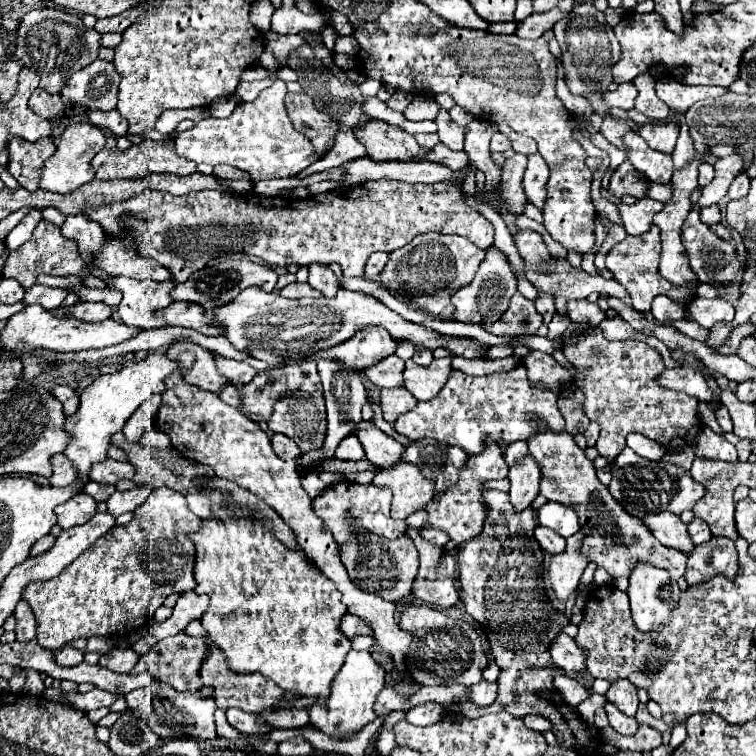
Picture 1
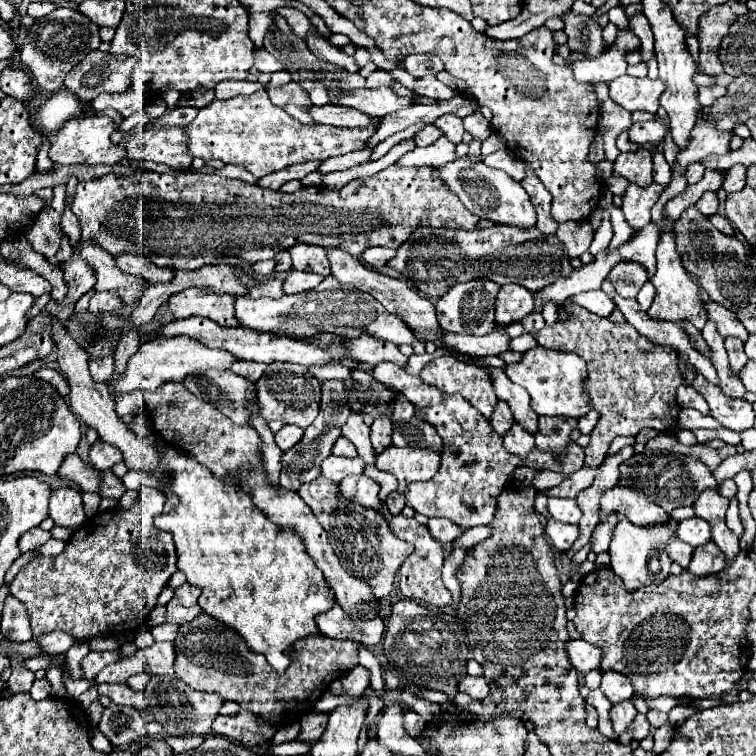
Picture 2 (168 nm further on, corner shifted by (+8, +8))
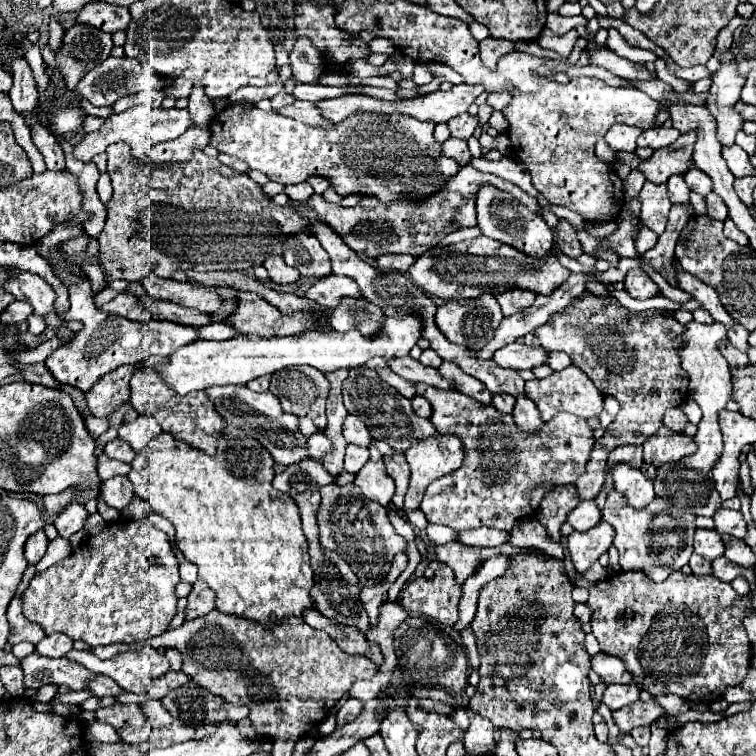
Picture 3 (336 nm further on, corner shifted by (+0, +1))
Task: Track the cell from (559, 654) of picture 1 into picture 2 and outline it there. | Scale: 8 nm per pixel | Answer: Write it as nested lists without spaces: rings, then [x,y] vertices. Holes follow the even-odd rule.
[[[575,639],[567,643],[567,653],[571,657],[571,663],[575,665],[575,669],[579,673],[587,673],[593,669],[601,667],[601,649],[583,641],[583,639]]]

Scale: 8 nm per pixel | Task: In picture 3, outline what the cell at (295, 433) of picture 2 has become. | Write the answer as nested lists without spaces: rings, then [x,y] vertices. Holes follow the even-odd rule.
[[[313,434],[305,442],[305,450],[311,452],[311,458],[323,458],[331,448],[331,440],[323,434]]]

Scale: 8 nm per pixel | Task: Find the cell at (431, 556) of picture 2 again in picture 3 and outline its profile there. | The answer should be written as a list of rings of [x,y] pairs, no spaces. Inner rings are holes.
[[[441,564],[433,578],[411,578],[403,590],[401,606],[409,614],[423,614],[453,626],[457,622],[457,602],[461,598],[461,586],[455,584],[455,572]]]

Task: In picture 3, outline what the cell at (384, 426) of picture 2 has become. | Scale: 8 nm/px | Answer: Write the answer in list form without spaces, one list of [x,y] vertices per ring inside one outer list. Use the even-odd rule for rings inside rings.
[[[395,450],[393,454],[389,456],[383,456],[383,464],[387,468],[387,472],[393,476],[395,480],[395,496],[393,496],[393,504],[403,504],[403,496],[409,488],[409,466],[405,462],[405,454]]]

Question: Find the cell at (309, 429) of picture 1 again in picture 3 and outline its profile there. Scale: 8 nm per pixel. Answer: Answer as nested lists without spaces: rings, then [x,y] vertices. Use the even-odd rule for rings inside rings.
[[[309,368],[305,374],[299,372],[275,372],[271,376],[269,390],[281,398],[283,412],[289,412],[293,416],[307,416],[323,430],[327,426],[325,418],[325,398],[329,394],[329,382],[325,376]]]

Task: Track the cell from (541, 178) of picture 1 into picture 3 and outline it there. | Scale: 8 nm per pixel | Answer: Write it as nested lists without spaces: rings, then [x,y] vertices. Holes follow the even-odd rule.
[[[559,218],[555,236],[557,236],[557,246],[559,246],[559,250],[561,250],[565,256],[577,258],[577,256],[583,254],[581,242],[579,242],[579,238],[577,238],[577,232],[575,232],[575,228],[573,228],[565,218]]]

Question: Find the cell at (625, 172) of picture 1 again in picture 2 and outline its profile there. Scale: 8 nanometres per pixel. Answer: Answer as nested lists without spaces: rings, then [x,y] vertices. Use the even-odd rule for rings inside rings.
[[[637,149],[633,153],[621,153],[613,165],[615,173],[623,175],[627,181],[637,185],[651,185],[653,181],[653,159],[647,149]]]

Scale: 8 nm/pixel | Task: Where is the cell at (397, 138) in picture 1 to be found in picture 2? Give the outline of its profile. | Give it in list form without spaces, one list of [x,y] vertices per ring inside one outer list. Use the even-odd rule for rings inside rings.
[[[321,105],[321,107],[311,107],[309,115],[315,123],[319,125],[333,125],[333,127],[367,127],[373,123],[373,117],[365,117],[363,113],[355,109],[347,109],[341,105]]]

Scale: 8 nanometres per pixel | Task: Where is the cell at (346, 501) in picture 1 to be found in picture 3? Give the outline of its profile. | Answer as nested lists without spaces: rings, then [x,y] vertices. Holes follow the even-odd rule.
[[[375,440],[371,442],[369,452],[371,458],[355,476],[355,484],[361,488],[365,498],[375,500],[387,508],[395,494],[395,480],[385,472],[385,466],[381,462],[381,452],[375,448]]]

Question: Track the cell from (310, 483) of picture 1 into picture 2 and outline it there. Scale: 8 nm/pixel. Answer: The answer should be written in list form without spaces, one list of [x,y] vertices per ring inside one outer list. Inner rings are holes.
[[[317,477],[315,481],[303,485],[297,493],[309,505],[317,521],[327,531],[329,543],[333,545],[333,551],[339,557],[343,569],[347,569],[347,573],[371,585],[373,595],[377,599],[385,599],[395,589],[397,571],[401,563],[413,553],[413,545],[393,535],[387,521],[375,509],[341,497],[339,483],[331,479]]]

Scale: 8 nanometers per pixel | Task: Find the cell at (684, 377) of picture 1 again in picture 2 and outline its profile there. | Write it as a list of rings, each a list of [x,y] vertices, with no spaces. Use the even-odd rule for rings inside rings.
[[[697,373],[695,381],[693,381],[693,387],[705,397],[705,401],[709,403],[709,409],[711,409],[711,417],[717,419],[725,429],[731,429],[731,431],[745,431],[745,429],[751,429],[753,427],[753,419],[755,419],[755,411],[753,407],[743,401],[743,399],[731,399],[731,397],[725,397],[721,393],[721,389],[713,383],[709,383],[701,373]]]

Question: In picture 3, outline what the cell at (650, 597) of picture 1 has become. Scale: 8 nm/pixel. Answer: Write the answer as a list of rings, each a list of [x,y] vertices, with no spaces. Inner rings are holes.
[[[611,492],[607,496],[605,508],[603,508],[603,520],[609,522],[615,528],[615,548],[619,550],[619,564],[623,572],[635,570],[645,572],[653,582],[663,582],[667,576],[675,570],[681,570],[689,562],[689,556],[693,554],[693,534],[695,534],[695,522],[693,514],[681,508],[675,508],[667,500],[653,500],[645,510],[633,510],[627,506],[625,498],[619,492]],[[663,524],[687,524],[687,528],[665,528]]]

